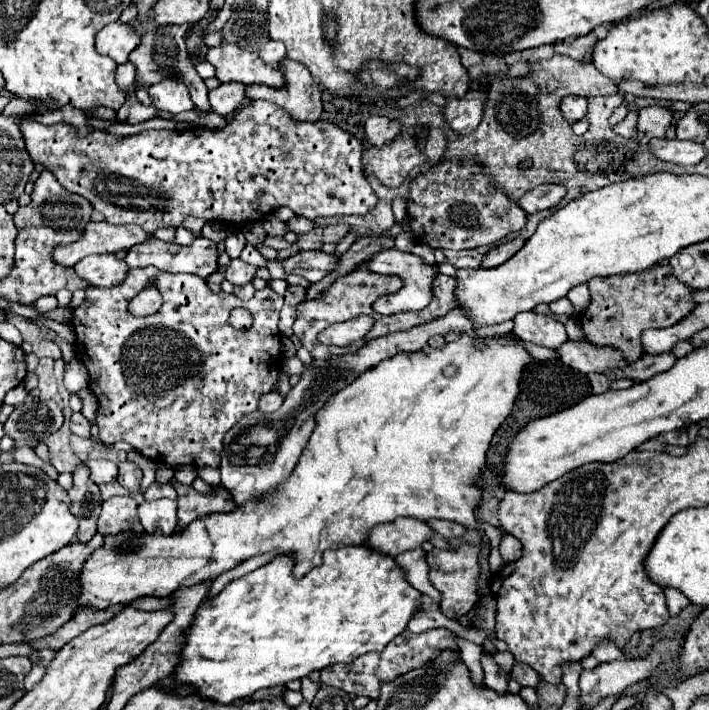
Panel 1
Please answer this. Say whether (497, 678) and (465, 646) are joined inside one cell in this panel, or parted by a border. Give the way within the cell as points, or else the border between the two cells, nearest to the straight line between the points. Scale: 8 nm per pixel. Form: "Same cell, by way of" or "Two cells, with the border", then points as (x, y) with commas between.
Two cells, with the border (484, 650), (480, 658), (481, 667), (483, 668), (484, 673), (484, 684)

